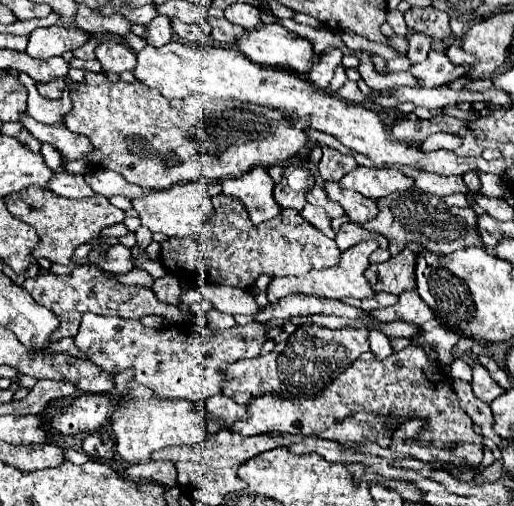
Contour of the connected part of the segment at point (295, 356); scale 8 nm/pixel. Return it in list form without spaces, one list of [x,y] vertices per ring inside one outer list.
[[[301,325],[287,341],[277,343],[271,353],[229,365],[225,369],[223,395],[241,405],[249,405],[251,399],[269,393],[287,393],[289,399],[313,397],[329,387],[333,379],[351,367],[365,351],[369,351],[369,329],[365,327],[327,329],[321,325]]]

